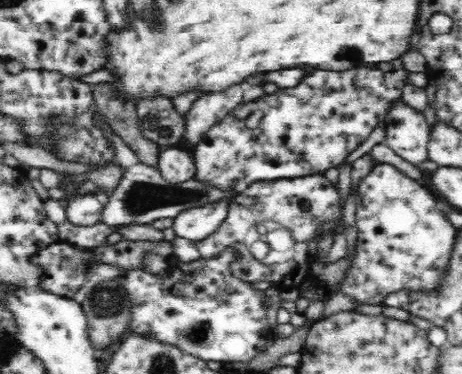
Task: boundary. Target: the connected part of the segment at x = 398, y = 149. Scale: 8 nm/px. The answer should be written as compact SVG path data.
M404 98L393 100L384 117L386 137L384 143L404 160L418 166L428 160L428 122L422 112L404 102Z

